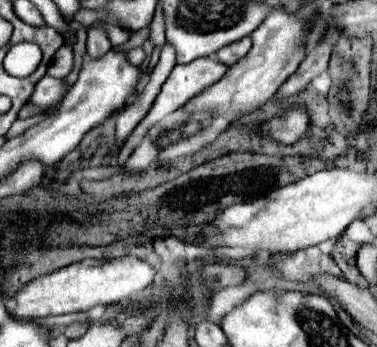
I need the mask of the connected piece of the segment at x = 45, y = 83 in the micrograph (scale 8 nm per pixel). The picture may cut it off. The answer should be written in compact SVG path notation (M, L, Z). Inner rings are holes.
M43 76L35 86L31 102L37 104L37 106L55 106L55 104L61 102L63 96L65 96L63 80L51 78L51 76Z

